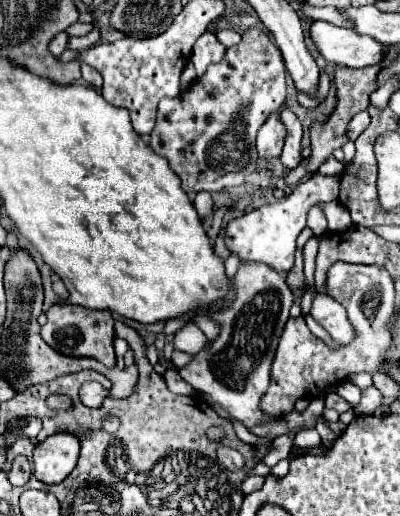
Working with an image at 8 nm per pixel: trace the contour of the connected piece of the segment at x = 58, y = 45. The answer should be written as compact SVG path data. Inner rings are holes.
M60 32L58 36L54 36L52 42L50 42L50 52L56 54L56 56L60 56L66 50L66 46L68 46L68 38L70 36L66 32Z

